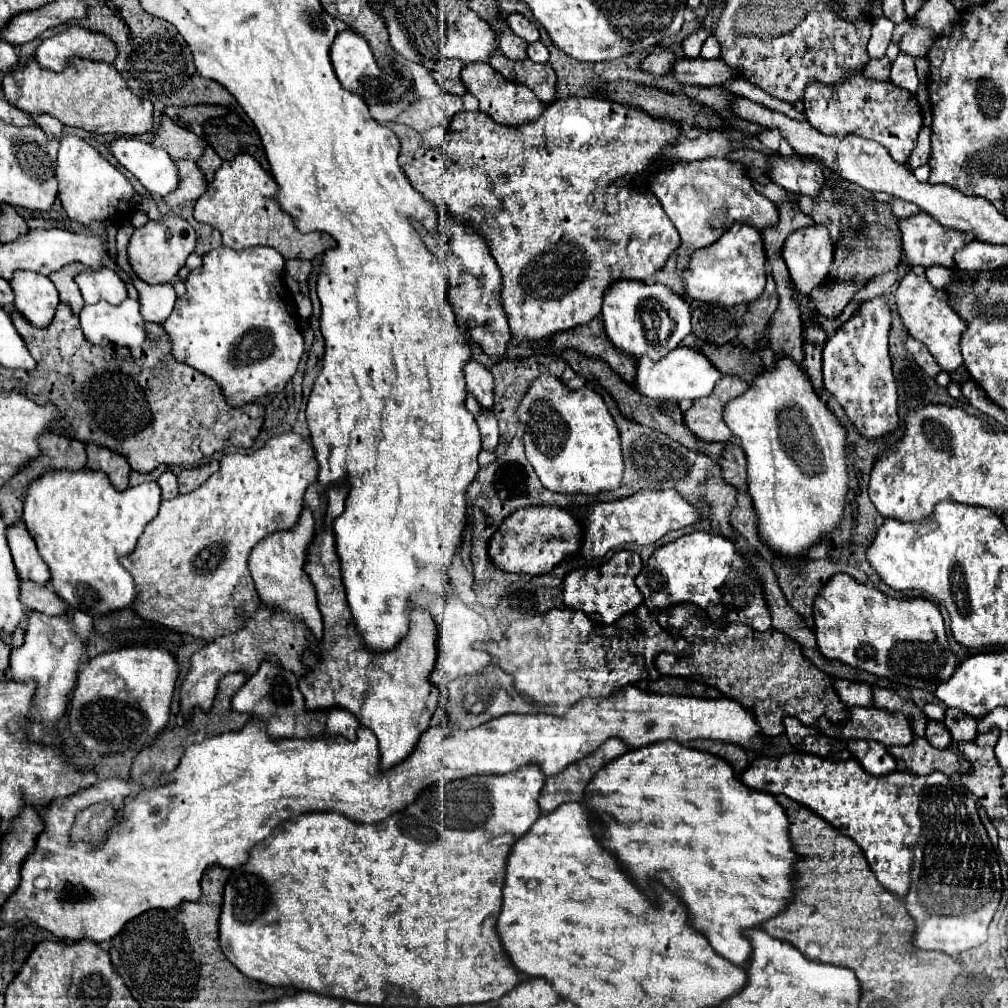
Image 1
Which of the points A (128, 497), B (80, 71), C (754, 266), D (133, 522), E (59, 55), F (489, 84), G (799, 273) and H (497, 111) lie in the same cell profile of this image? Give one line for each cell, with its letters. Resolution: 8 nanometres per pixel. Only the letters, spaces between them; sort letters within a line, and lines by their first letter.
A D
B
C
E
F H
G

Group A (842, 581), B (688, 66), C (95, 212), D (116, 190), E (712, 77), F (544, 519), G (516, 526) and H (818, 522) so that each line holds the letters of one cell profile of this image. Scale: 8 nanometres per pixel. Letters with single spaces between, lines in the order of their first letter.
A
B E
C D
F G
H

